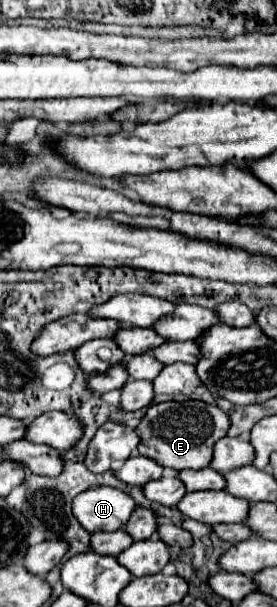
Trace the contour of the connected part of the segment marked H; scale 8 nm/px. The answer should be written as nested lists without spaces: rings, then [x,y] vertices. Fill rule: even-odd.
[[[90,488],[80,492],[72,502],[72,514],[86,532],[120,530],[128,522],[134,500],[118,488]]]

